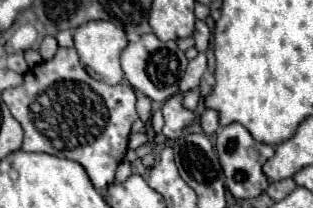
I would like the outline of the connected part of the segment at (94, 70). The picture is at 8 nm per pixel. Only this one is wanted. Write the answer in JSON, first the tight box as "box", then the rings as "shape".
{"box":[73,20,127,86],"shape":[[[93,20],[77,28],[73,32],[73,40],[80,62],[92,78],[111,86],[123,80],[119,64],[119,56],[127,46],[123,28],[107,20]]]}

